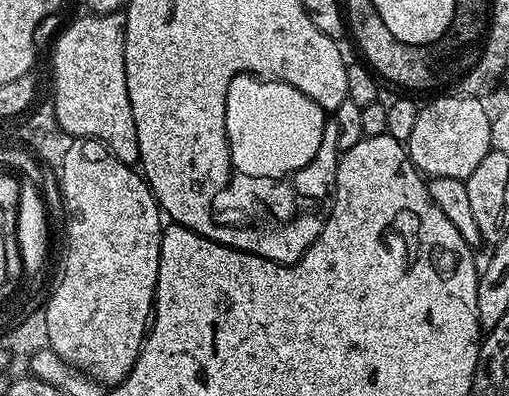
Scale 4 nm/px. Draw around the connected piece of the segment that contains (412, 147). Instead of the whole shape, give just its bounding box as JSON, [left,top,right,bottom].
[406,95,493,182]

